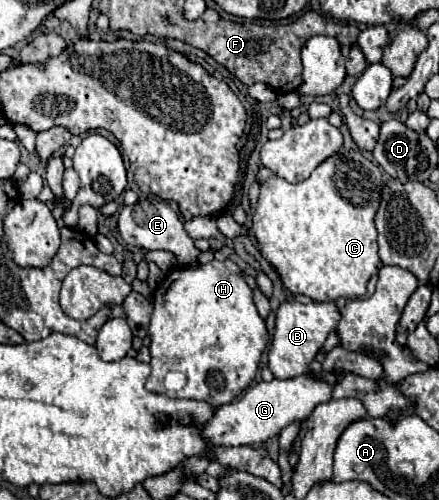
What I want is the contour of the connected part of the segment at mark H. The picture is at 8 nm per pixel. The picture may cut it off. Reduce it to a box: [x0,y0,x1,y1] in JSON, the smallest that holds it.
[147,261,269,407]

